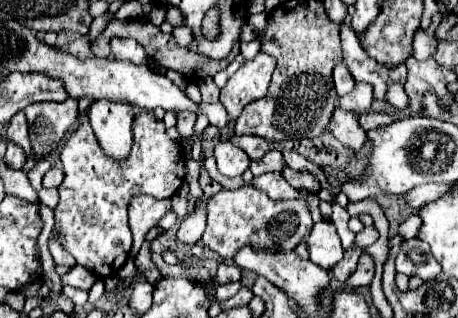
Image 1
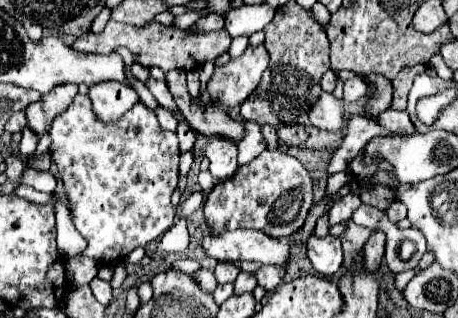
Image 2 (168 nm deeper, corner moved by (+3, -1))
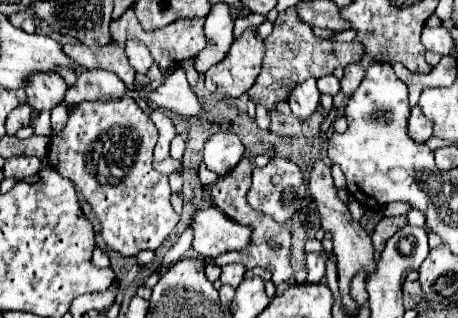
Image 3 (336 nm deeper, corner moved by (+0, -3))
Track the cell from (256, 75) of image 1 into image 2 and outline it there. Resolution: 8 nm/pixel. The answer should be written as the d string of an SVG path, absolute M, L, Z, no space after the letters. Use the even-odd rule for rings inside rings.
M259 45L247 47L241 57L231 59L221 67L215 67L213 77L207 83L211 101L225 107L241 105L259 85L267 65L269 53L265 45Z

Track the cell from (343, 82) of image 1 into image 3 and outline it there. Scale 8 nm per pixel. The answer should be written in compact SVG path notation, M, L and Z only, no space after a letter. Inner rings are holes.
M326 75L324 79L318 79L318 87L322 93L334 97L340 91L340 81L334 75Z

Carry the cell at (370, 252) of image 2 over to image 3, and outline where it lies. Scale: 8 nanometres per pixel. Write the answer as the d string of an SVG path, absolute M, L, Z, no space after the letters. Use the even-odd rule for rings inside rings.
M382 217L380 223L376 225L376 229L372 231L372 243L374 243L374 249L376 253L382 253L384 251L384 245L386 241L406 225L406 217Z

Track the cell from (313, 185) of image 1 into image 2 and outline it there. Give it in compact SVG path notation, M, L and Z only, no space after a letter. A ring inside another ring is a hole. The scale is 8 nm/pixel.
M263 151L251 163L239 167L233 179L213 187L205 201L205 219L213 233L235 227L249 227L259 229L271 237L285 237L303 227L311 203L313 181L309 171L287 153Z

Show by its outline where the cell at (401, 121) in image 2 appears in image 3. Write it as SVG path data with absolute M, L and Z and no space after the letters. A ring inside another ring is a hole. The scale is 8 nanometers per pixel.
M418 107L410 113L410 119L408 119L408 135L416 143L424 143L432 135L432 123L424 117L424 113Z

